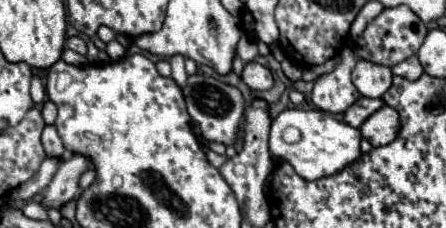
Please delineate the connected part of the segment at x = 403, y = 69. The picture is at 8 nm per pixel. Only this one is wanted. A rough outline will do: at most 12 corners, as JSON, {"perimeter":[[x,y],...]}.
{"perimeter":[[413,57],[397,63],[393,75],[415,81],[423,75],[423,65]]}

